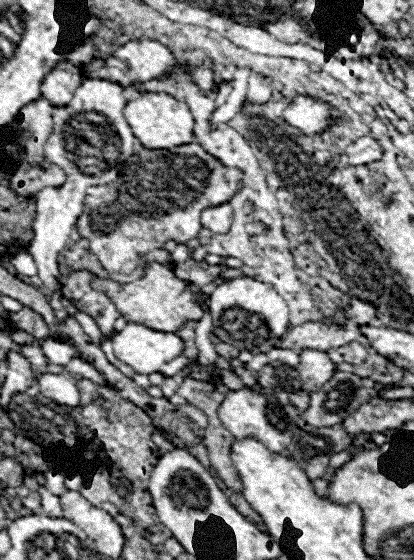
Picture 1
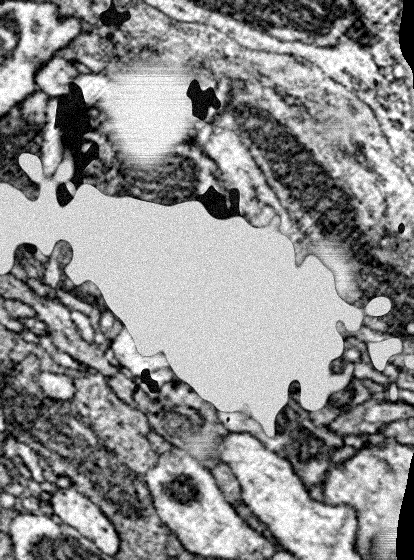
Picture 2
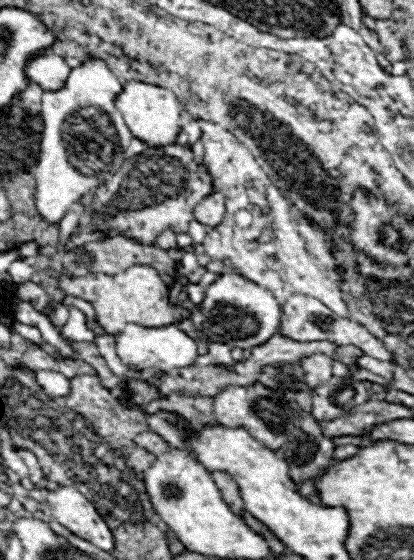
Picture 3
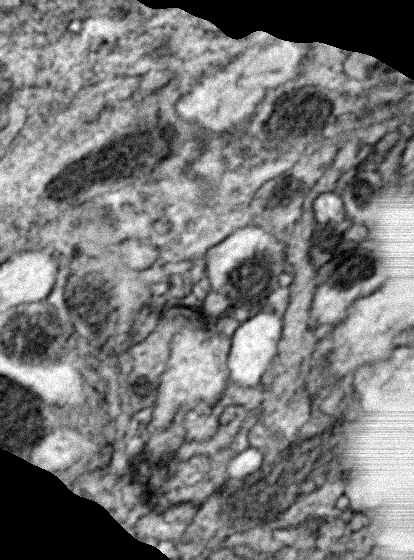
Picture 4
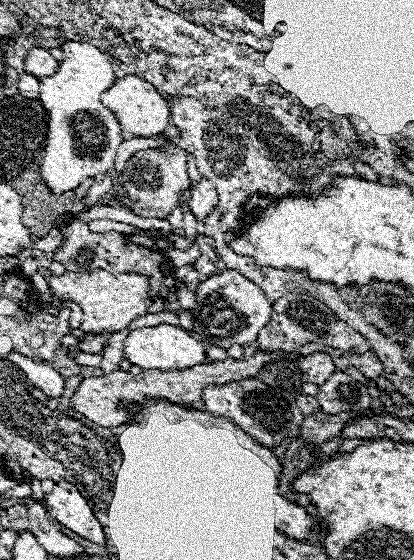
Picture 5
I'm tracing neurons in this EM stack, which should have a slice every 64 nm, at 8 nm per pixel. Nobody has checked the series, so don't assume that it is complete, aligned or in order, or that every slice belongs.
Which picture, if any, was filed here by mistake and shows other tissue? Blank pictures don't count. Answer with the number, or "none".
none

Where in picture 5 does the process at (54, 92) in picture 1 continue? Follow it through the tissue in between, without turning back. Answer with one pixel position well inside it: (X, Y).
(39, 62)

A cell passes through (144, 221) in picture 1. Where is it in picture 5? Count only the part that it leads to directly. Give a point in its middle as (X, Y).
(151, 185)

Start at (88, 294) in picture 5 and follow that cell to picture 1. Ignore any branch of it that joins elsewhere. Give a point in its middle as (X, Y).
(159, 300)

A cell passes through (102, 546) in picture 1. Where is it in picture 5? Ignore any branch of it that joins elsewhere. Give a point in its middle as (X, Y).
(68, 505)

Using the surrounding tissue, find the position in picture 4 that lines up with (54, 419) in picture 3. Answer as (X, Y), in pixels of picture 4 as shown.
(282, 473)

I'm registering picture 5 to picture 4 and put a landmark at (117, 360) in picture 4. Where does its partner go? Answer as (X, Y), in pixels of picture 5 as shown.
(100, 224)

